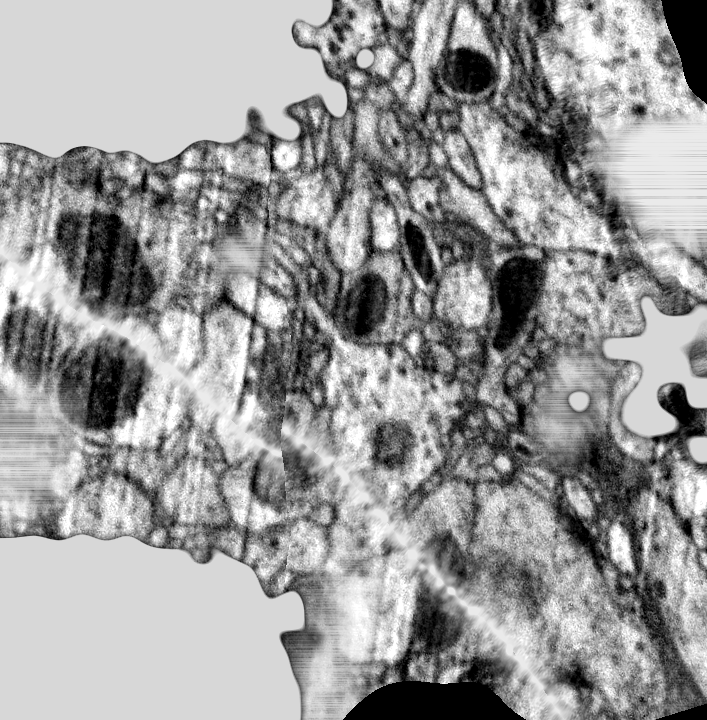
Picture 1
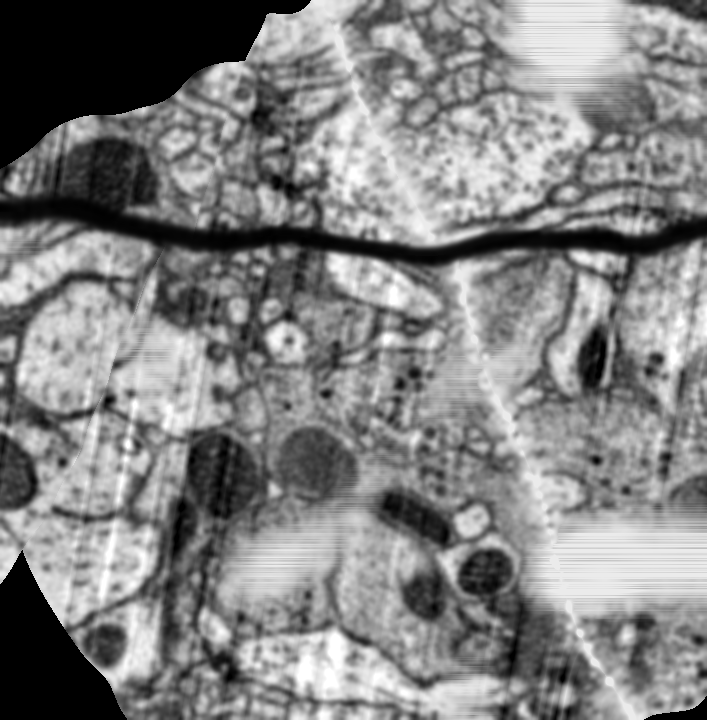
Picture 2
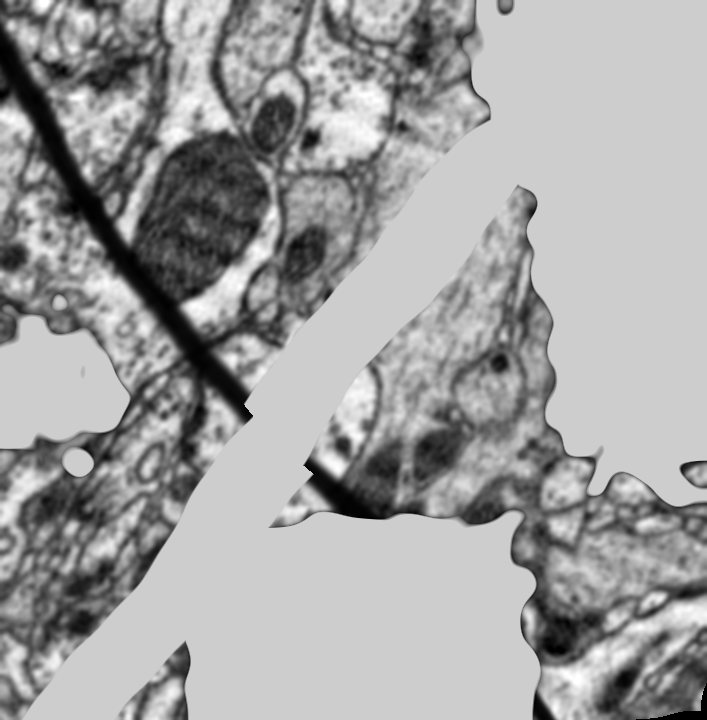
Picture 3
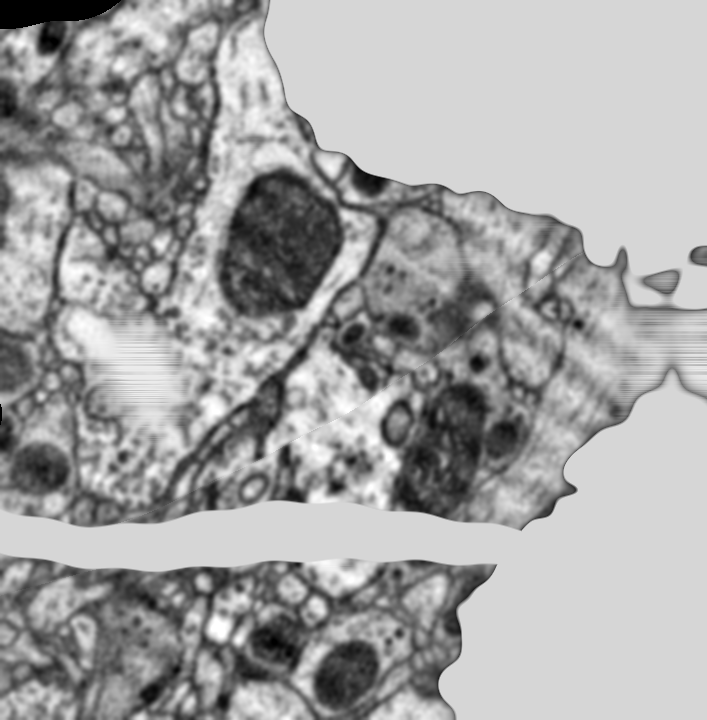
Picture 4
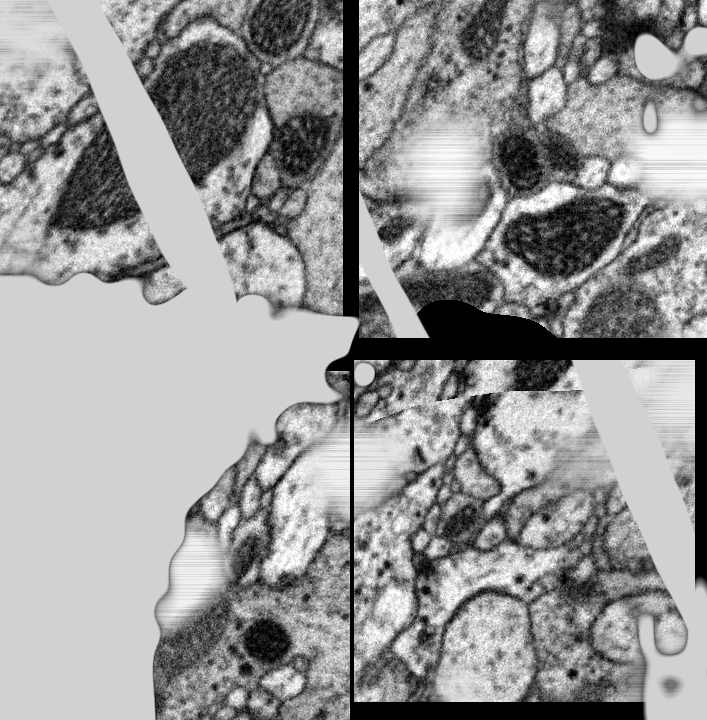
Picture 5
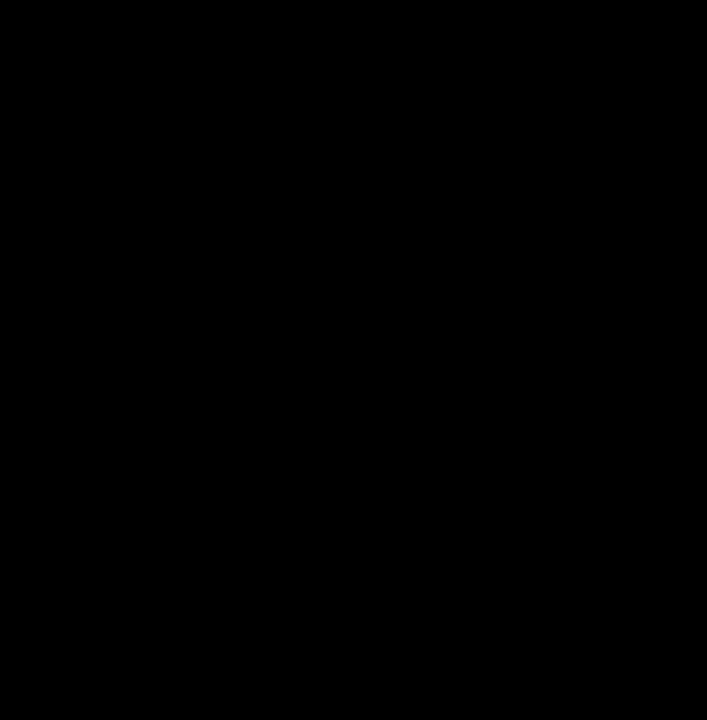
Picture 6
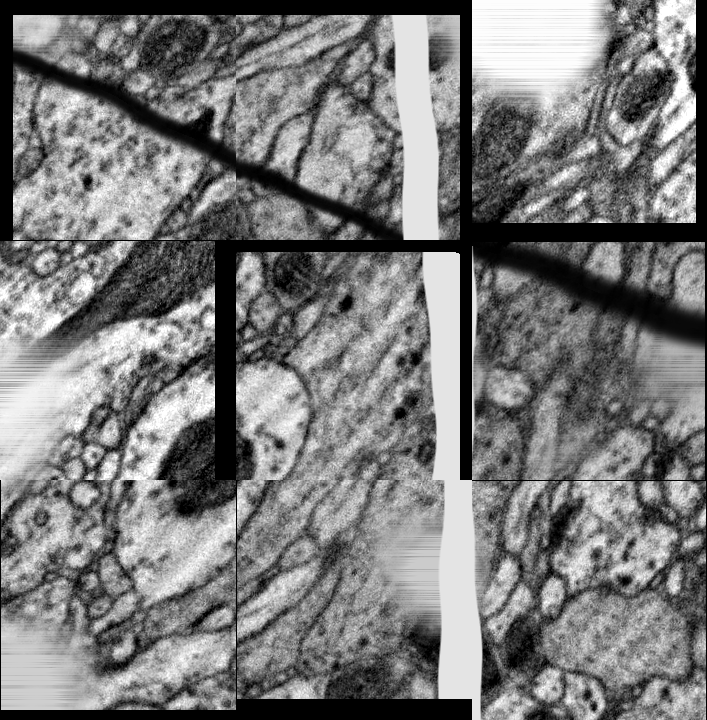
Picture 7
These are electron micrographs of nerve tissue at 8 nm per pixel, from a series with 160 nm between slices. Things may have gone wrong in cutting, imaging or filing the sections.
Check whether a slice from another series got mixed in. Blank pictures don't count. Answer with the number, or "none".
1

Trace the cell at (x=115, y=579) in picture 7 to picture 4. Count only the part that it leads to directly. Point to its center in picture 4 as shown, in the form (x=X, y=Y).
(x=292, y=590)

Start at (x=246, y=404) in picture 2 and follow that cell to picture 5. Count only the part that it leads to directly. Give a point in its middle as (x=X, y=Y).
(x=378, y=52)

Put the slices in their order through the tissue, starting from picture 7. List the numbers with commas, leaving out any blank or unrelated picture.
7, 5, 3, 4, 2

